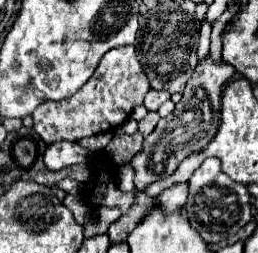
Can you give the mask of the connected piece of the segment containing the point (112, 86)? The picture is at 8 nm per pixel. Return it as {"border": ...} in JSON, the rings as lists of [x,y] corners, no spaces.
{"border":[[[133,46],[113,48],[103,56],[93,78],[85,86],[81,86],[73,98],[59,102],[47,100],[41,106],[37,106],[37,110],[33,112],[33,120],[35,120],[33,130],[39,134],[39,138],[45,144],[61,142],[61,140],[75,142],[85,136],[115,130],[131,116],[133,108],[143,102],[149,88],[151,88],[149,80],[141,70],[141,64],[137,62],[135,48]]]}

